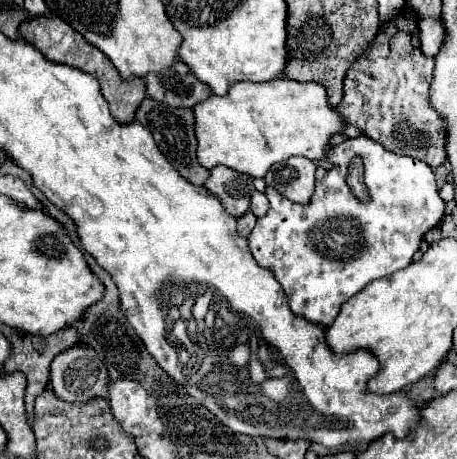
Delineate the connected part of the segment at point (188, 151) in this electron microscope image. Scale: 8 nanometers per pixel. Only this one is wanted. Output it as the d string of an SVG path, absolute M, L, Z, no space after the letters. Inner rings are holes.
M146 98L142 102L142 106L138 108L136 112L136 120L146 126L158 148L162 150L162 154L168 158L168 162L186 178L190 180L192 184L196 186L204 186L204 182L208 180L210 176L210 170L206 170L198 158L196 158L196 148L198 148L198 140L196 140L196 134L194 134L194 112L190 108L178 108L178 106L166 106L166 102L154 102L152 98Z

